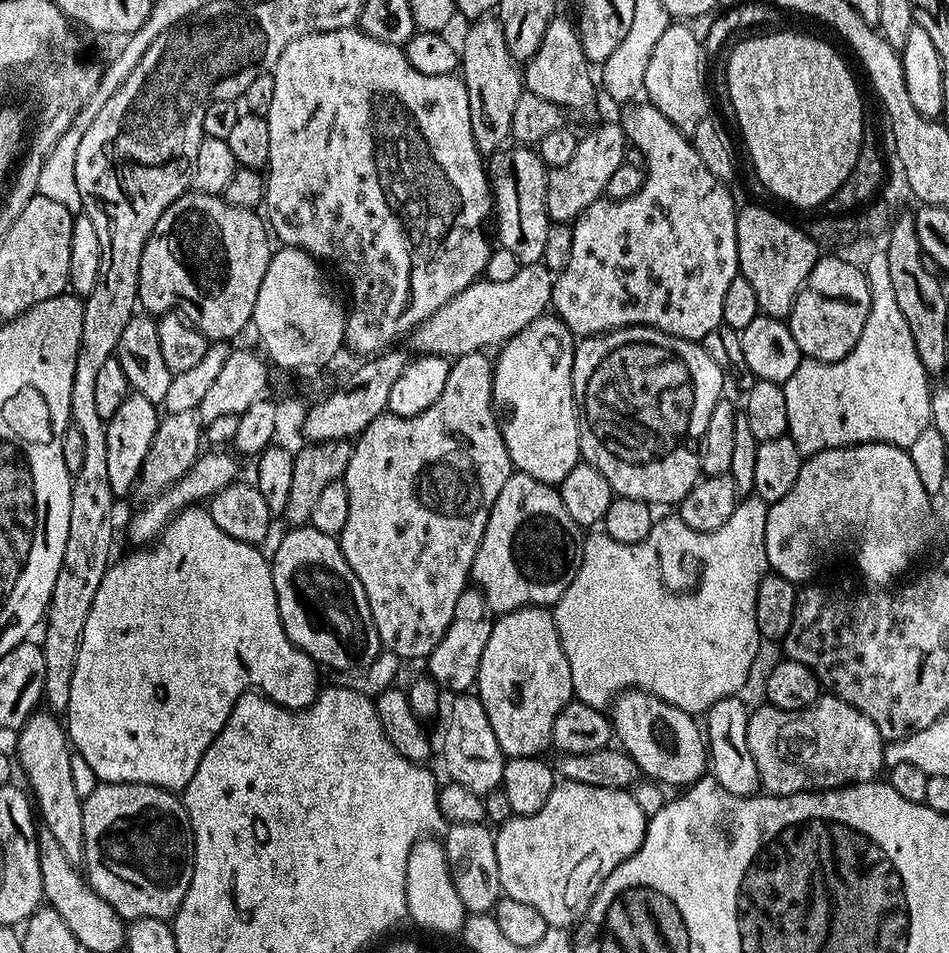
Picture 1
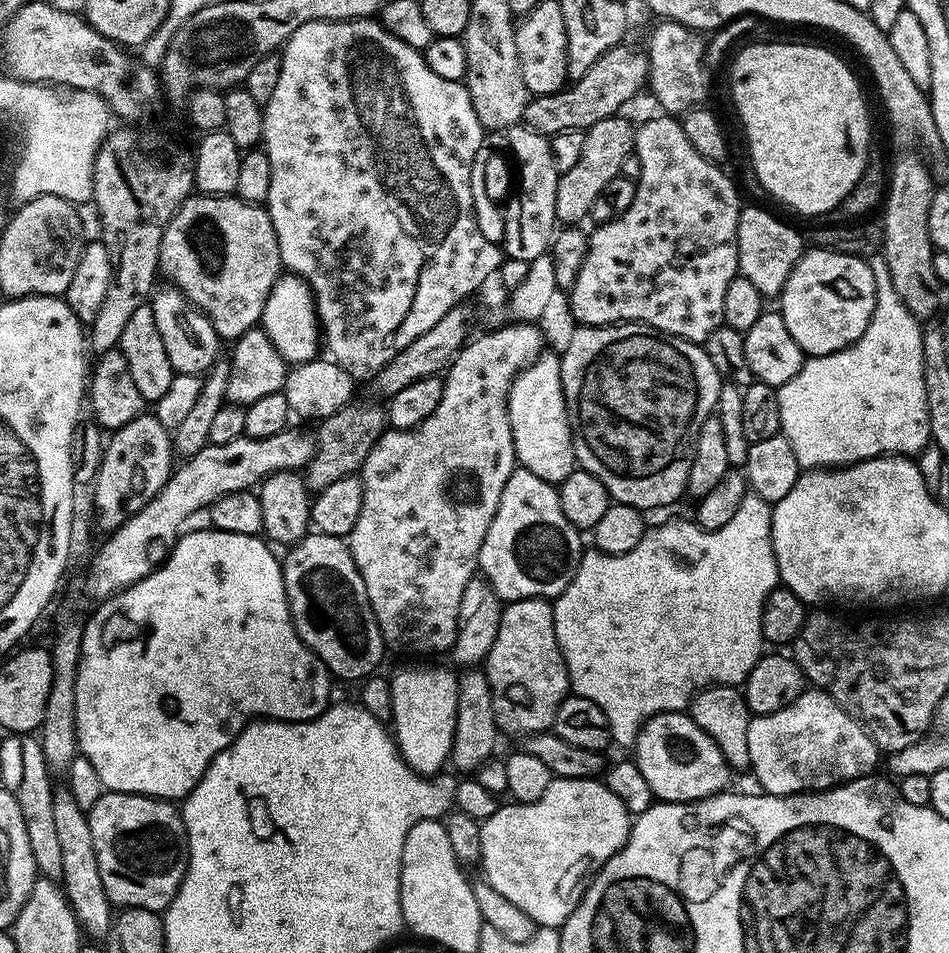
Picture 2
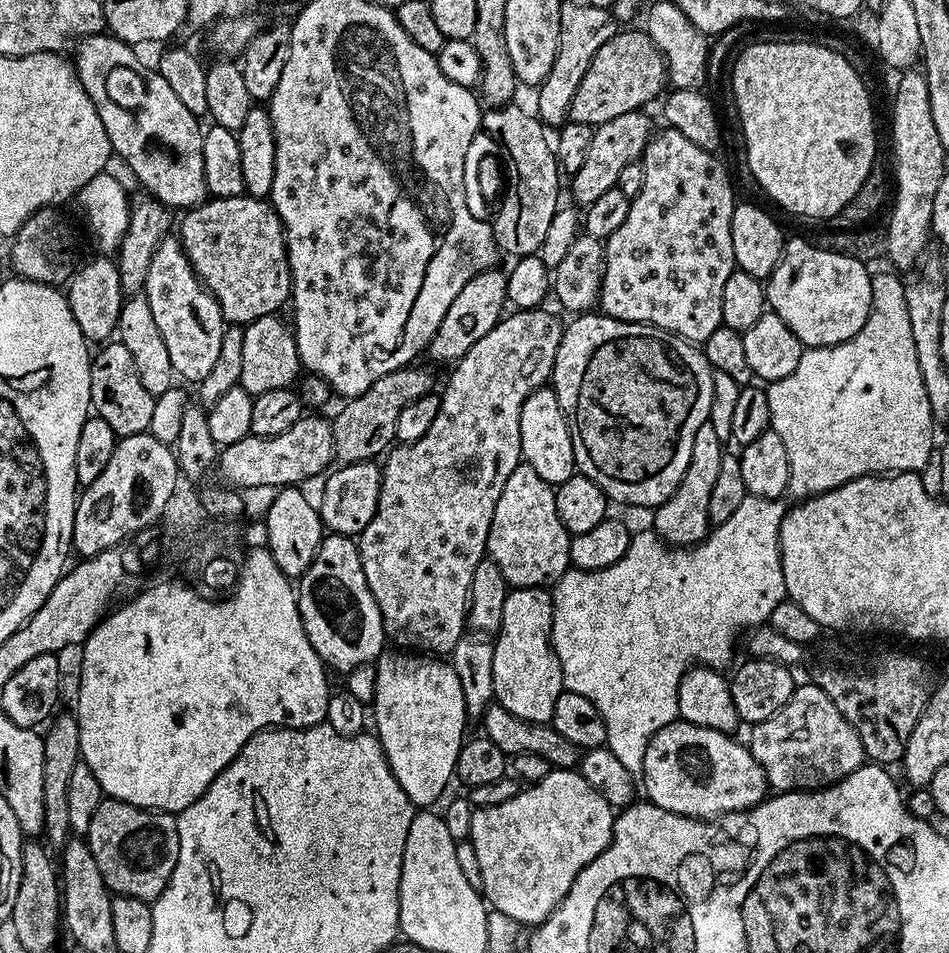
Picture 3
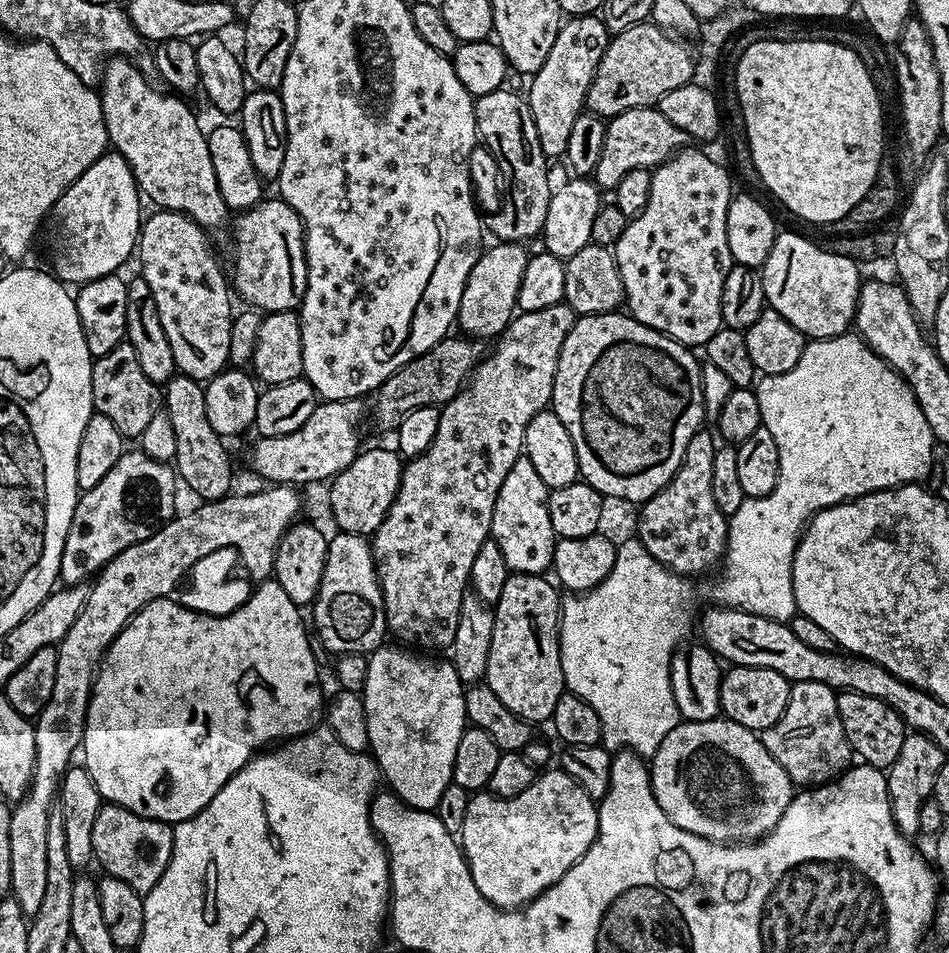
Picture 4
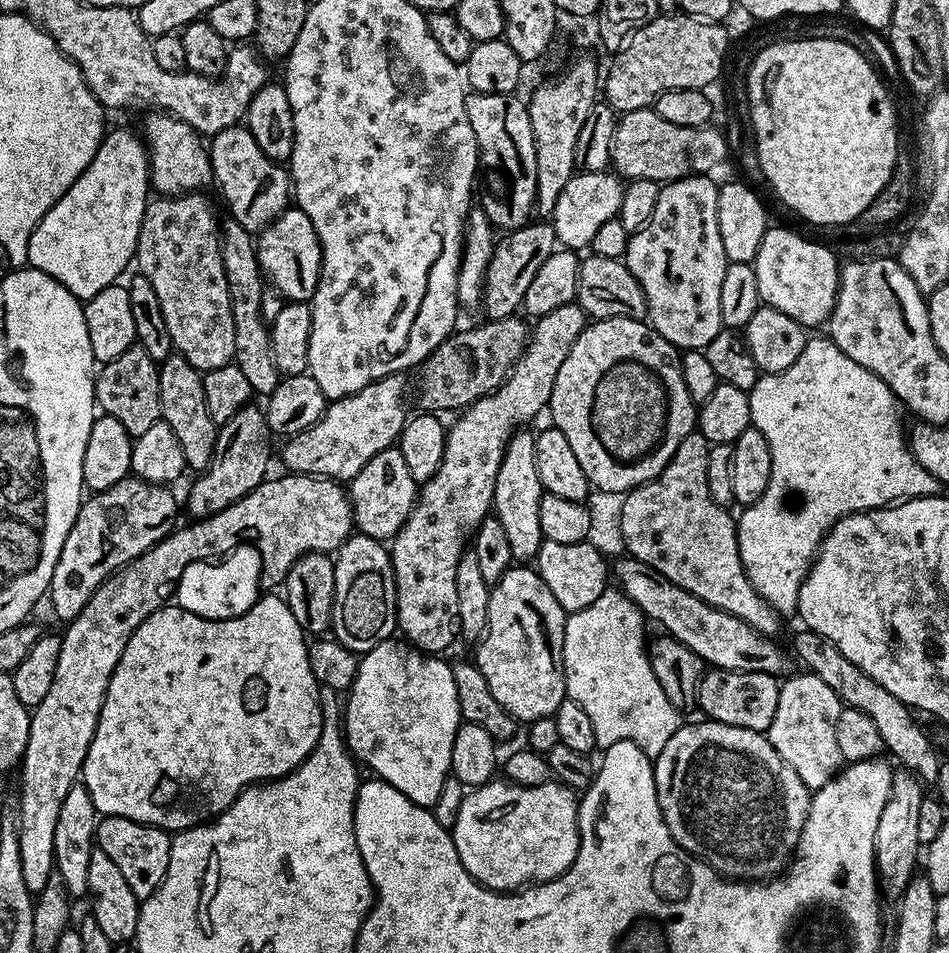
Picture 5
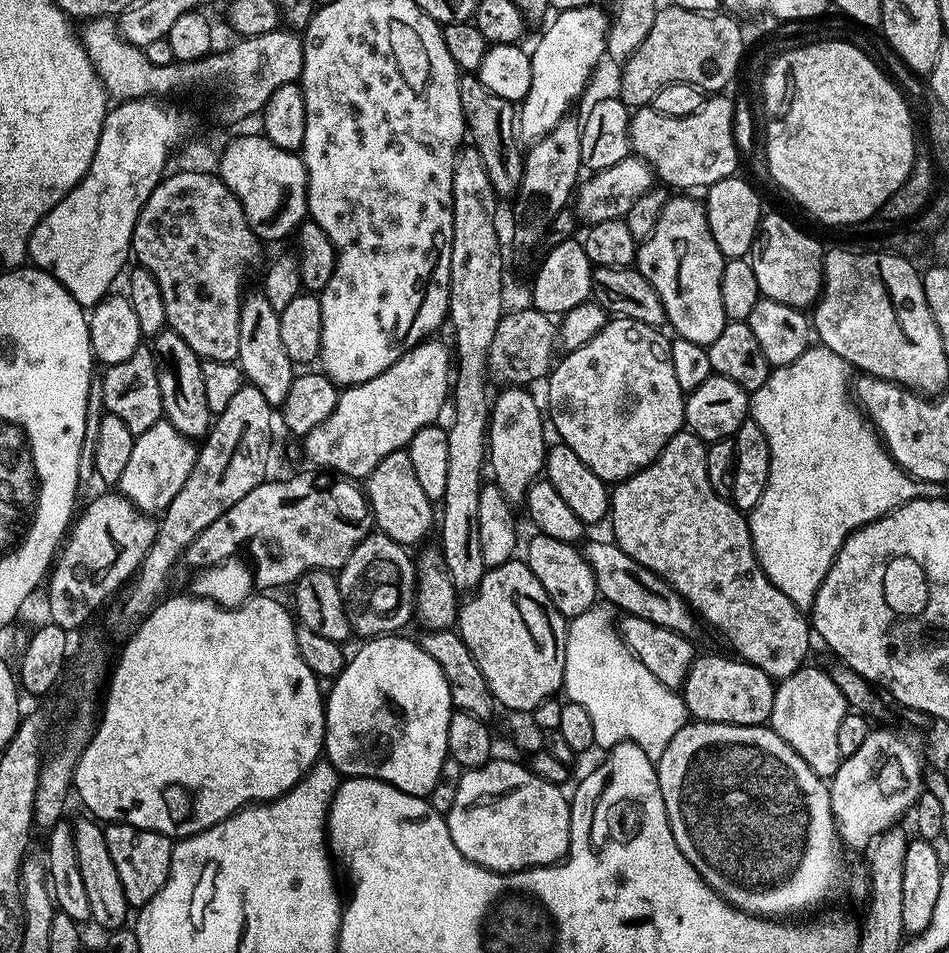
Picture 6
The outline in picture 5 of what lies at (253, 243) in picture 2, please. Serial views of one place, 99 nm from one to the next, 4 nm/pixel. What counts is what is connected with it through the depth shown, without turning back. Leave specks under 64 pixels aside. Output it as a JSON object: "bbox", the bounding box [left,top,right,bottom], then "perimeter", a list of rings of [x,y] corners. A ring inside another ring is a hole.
{"bbox":[256,206,320,302],"perimeter":[[[290,206],[278,219],[259,233],[256,253],[267,283],[288,302],[311,301],[320,281],[320,239],[301,208]]]}

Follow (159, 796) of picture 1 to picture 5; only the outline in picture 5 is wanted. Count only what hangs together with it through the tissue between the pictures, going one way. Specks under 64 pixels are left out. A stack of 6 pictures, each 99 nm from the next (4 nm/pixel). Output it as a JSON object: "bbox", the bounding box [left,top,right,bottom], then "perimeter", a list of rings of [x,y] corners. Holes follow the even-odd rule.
{"bbox":[95,816,172,901],"perimeter":[[[105,816],[96,825],[95,847],[102,851],[122,870],[130,890],[144,901],[154,890],[160,888],[162,878],[170,866],[170,846],[172,836],[162,828],[155,828],[153,824],[134,822],[130,818],[121,816]]]}

